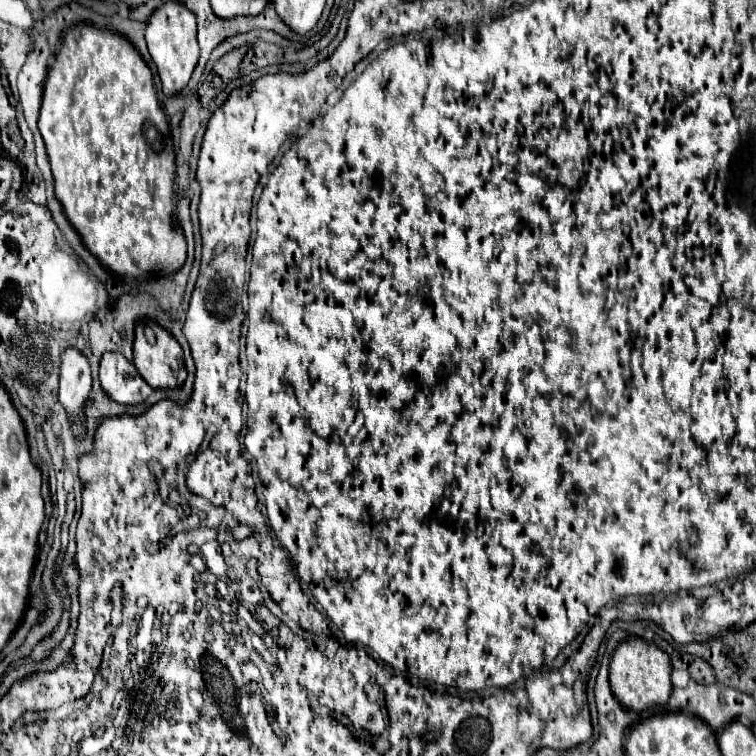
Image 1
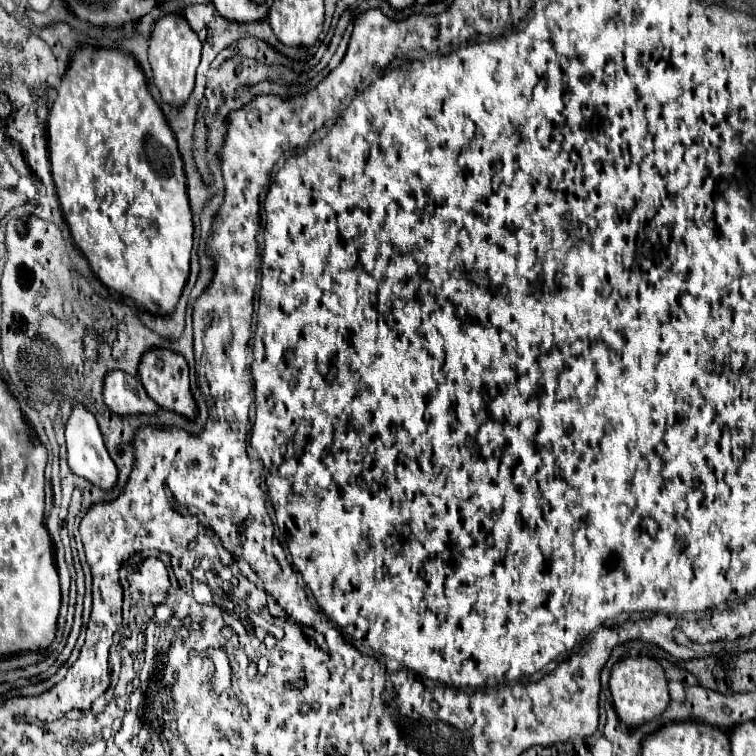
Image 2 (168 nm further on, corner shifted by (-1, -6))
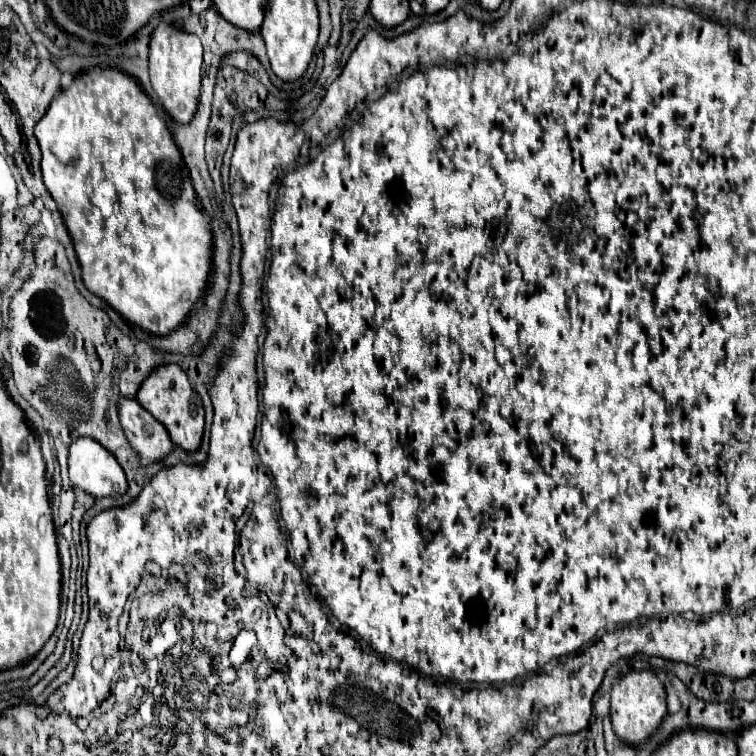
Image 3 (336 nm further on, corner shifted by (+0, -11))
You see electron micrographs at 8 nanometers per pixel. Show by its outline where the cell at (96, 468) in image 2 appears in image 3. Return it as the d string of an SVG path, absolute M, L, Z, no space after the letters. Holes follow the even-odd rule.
M76 438L70 446L68 472L74 486L94 498L122 496L128 490L122 466L92 438Z

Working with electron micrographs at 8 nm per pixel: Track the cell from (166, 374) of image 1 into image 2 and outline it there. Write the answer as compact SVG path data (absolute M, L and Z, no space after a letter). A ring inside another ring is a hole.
M151 347L151 351L147 351L141 357L139 363L139 379L147 391L147 395L163 409L187 415L189 419L195 417L197 413L197 405L193 401L191 389L189 389L189 365L183 359L183 355L173 353L169 349L159 349L159 347Z

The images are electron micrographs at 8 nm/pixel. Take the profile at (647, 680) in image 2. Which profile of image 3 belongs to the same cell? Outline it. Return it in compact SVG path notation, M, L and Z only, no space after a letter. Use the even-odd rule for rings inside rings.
M628 672L624 674L614 686L612 686L612 706L610 706L610 718L616 736L626 742L628 746L638 746L644 740L648 740L662 724L666 710L666 688L656 678L654 672Z

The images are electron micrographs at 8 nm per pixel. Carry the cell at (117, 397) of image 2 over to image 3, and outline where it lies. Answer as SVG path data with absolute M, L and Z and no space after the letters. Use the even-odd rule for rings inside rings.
M122 398L120 400L120 422L124 434L134 448L140 466L150 466L154 462L164 460L174 444L168 438L168 432L146 412L136 398Z

